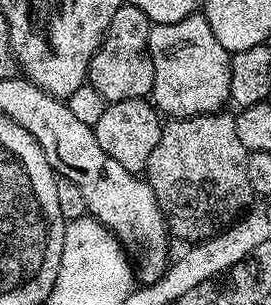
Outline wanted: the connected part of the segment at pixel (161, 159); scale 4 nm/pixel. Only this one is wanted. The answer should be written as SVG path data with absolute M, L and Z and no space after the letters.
M222 110L211 115L194 115L188 119L164 122L163 136L157 141L157 149L153 149L147 162L145 178L157 197L157 205L167 222L167 230L176 240L184 239L187 245L224 234L246 212L243 210L253 200L247 168L249 153L237 138L235 115L227 114L226 110Z

